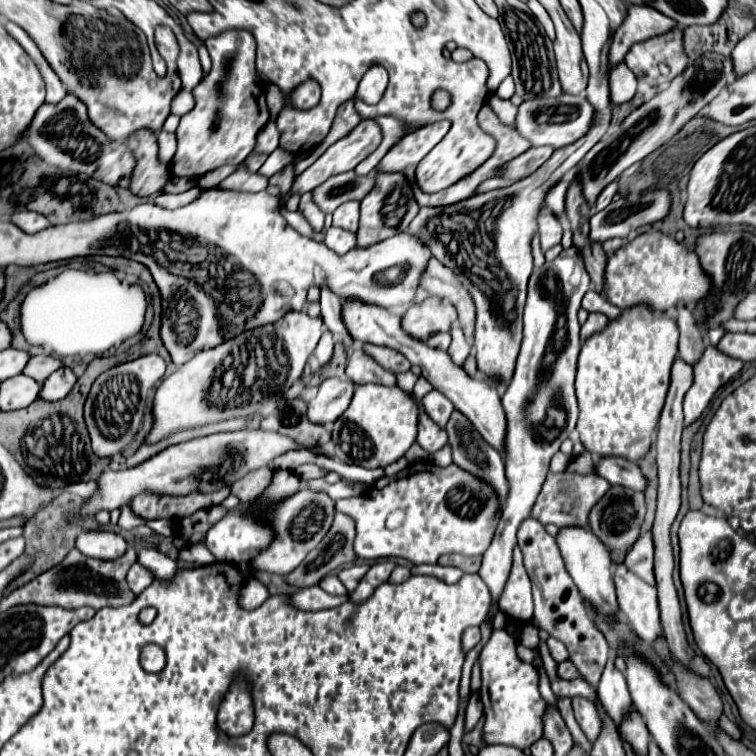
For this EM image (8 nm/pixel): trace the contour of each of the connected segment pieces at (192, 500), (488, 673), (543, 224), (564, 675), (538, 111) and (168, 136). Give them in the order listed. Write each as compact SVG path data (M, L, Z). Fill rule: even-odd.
M229 487L215 493L191 493L187 497L159 497L151 493L139 493L131 501L131 509L141 519L169 519L179 521L191 517L203 507L219 505L229 495Z
M507 623L505 629L494 629L491 639L481 649L479 667L481 667L482 684L479 690L480 700L485 703L485 743L501 743L519 749L531 747L537 739L543 737L543 715L547 711L547 701L539 693L539 671L531 663L523 663L517 657L515 643L511 635L519 635L521 627Z
M551 213L539 215L539 235L541 235L541 249L543 251L547 251L549 247L561 243L563 227L561 227L559 219Z
M569 659L563 661L563 663L557 667L557 673L559 673L561 679L575 679L575 677L579 677L579 671L575 671L575 665L573 665Z
M563 93L555 99L529 99L519 105L515 129L523 137L527 137L535 147L551 145L551 147L559 149L559 147L565 147L565 145L577 141L579 137L583 137L589 131L593 113L595 113L595 109L591 107L591 103L587 103L585 95L565 95Z
M159 133L159 161L169 165L175 155L175 133Z

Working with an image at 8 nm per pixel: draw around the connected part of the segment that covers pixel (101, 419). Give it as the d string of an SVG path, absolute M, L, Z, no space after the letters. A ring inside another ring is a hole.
M145 355L129 363L121 363L103 375L95 379L87 403L85 403L85 423L93 441L93 451L99 457L119 455L137 435L145 405L147 405L147 393L151 387L155 387L163 377L163 359L159 355Z

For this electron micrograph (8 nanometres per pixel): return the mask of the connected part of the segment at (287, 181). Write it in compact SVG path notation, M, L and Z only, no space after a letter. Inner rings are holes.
M291 163L291 165L283 167L279 173L275 173L273 177L269 177L269 185L279 185L281 187L281 195L285 195L293 185L293 177L295 175L293 175L293 163Z

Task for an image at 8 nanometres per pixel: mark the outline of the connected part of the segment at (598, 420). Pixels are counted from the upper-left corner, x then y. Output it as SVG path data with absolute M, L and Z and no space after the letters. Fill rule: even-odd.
M633 307L623 311L623 315L611 321L601 333L589 337L579 353L577 369L577 401L579 401L579 419L577 433L585 451L597 457L621 457L633 463L641 461L653 443L653 433L663 409L663 399L669 389L669 373L673 359L677 357L677 339L679 331L673 319L665 313L655 315L647 307Z

